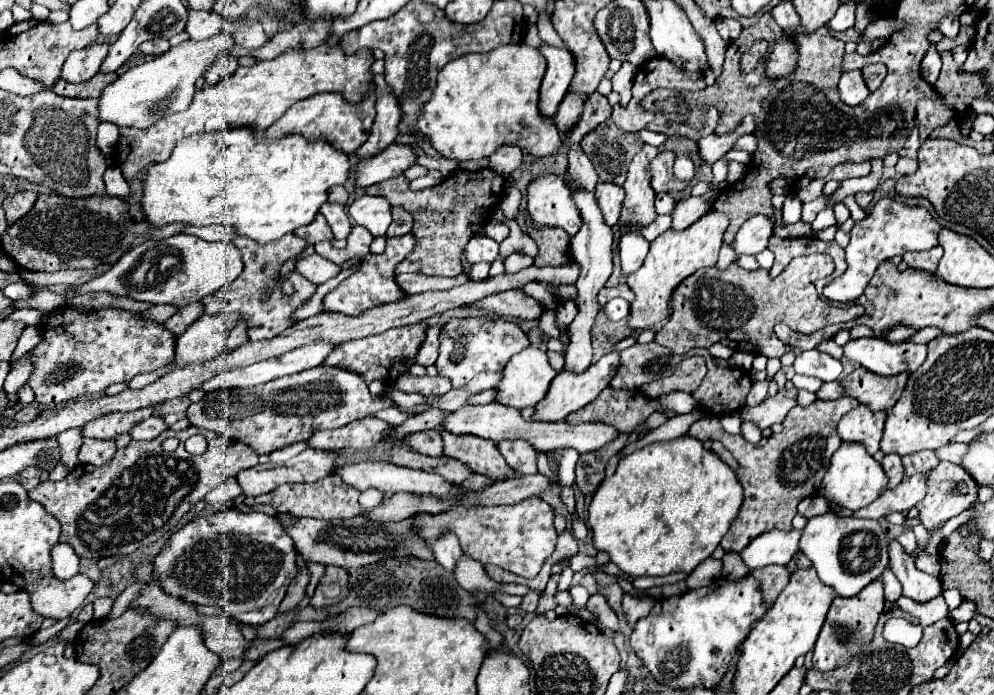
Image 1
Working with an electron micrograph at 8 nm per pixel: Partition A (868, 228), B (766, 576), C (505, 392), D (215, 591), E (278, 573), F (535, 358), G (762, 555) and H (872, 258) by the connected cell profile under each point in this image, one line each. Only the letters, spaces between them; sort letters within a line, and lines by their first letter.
A H
B
C F
D E
G

